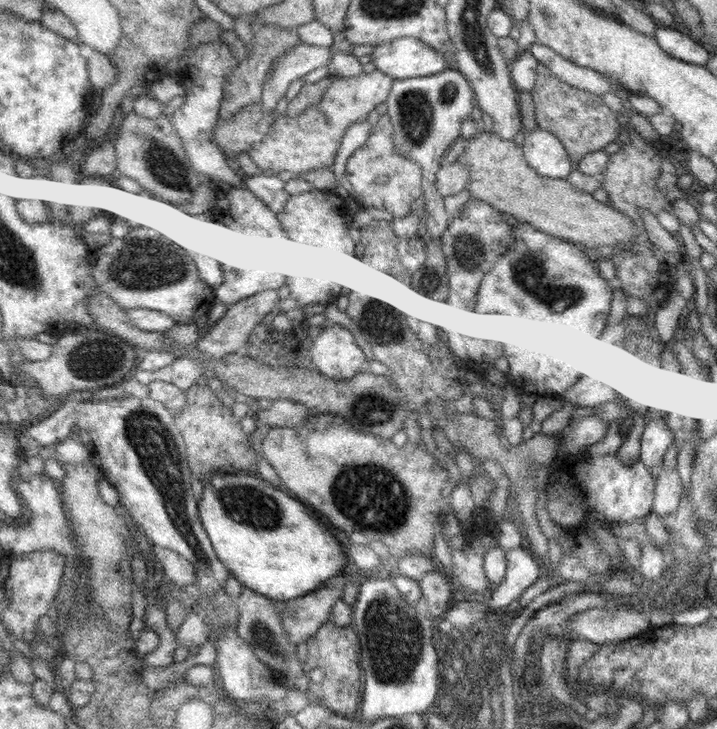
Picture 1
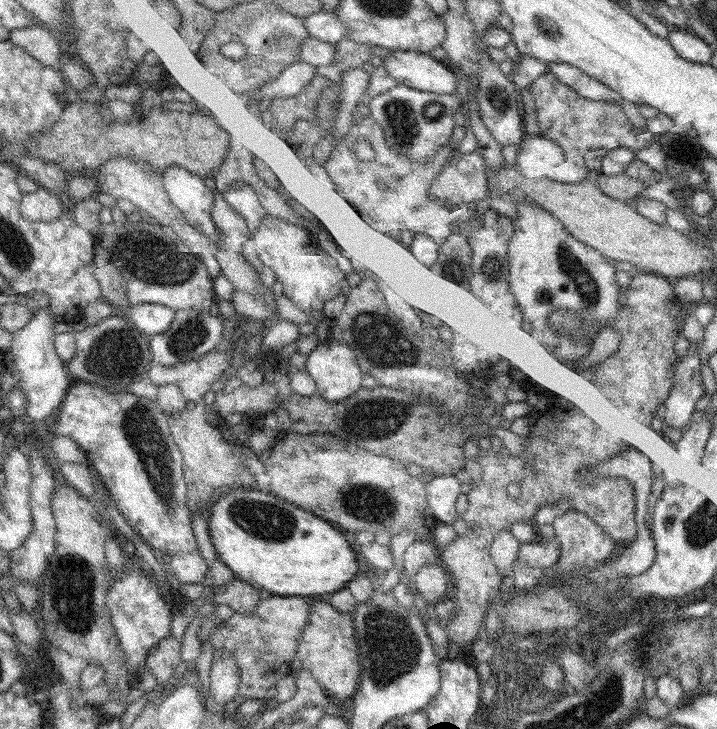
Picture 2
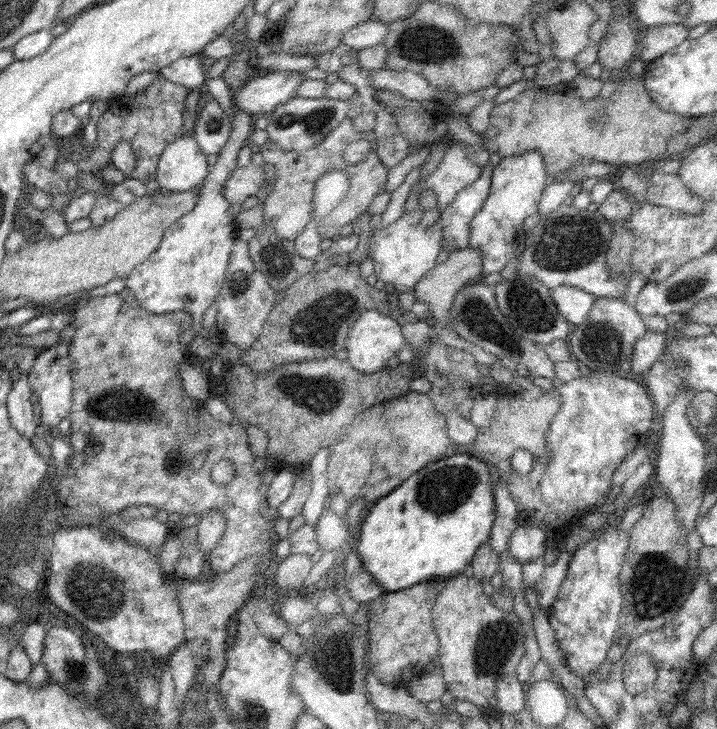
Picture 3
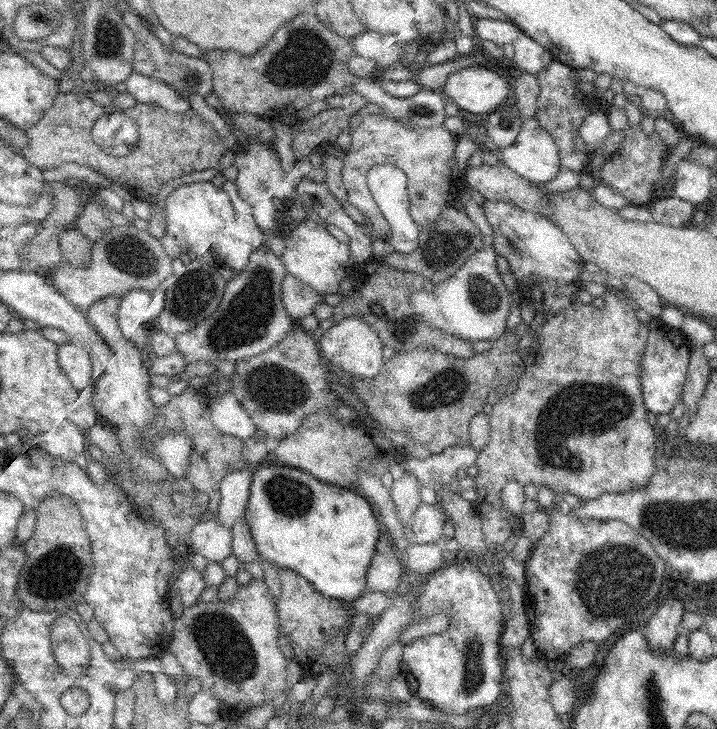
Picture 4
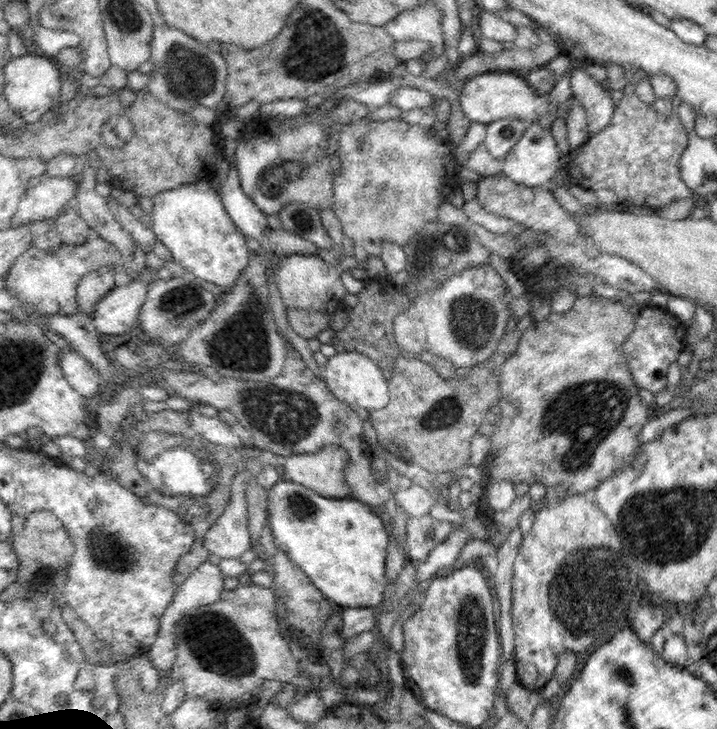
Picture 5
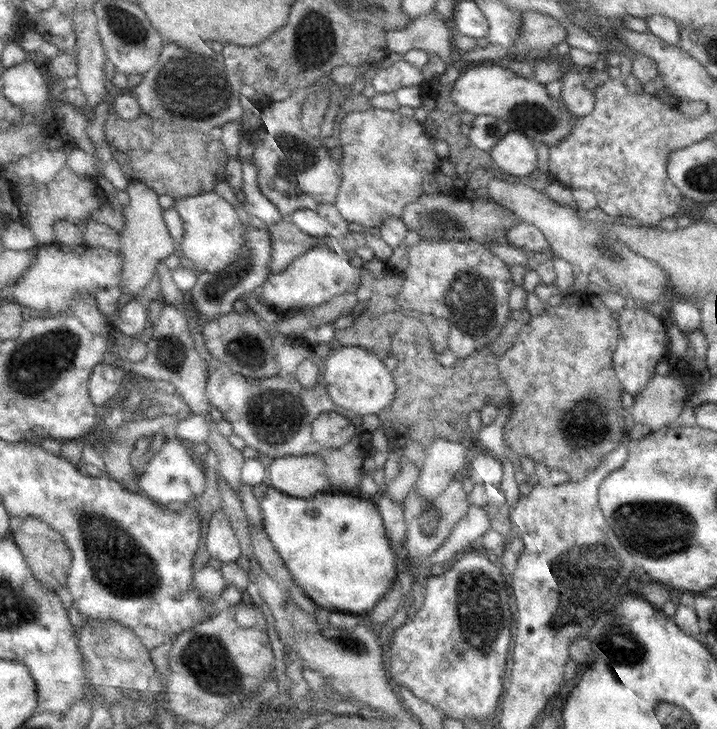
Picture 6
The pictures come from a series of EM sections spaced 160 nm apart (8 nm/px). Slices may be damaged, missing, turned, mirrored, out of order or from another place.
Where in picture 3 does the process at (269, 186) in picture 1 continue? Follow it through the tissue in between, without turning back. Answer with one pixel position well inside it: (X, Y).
(453, 173)

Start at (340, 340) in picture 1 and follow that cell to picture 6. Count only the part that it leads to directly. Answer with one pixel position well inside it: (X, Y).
(357, 379)

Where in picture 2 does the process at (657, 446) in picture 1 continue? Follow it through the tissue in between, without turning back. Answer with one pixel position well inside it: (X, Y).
(679, 408)

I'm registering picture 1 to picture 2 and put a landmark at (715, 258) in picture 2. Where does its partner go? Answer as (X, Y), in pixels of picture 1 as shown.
(705, 247)

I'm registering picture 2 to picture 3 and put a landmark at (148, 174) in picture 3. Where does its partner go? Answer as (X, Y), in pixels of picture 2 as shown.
(591, 165)

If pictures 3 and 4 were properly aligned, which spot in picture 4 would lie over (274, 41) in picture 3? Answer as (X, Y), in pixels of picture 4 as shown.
(449, 32)

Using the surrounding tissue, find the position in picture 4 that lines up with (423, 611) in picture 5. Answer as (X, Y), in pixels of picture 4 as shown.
(423, 596)

